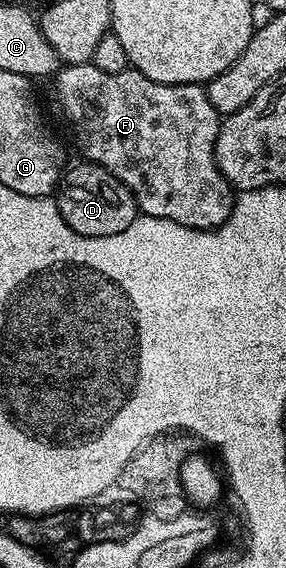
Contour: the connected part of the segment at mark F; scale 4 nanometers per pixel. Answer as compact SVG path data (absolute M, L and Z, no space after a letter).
M91 63L68 64L60 67L53 77L53 83L55 83L55 96L59 99L59 108L63 111L64 118L71 123L72 130L75 131L76 146L83 151L82 159L112 172L131 191L136 209L142 215L153 218L169 218L169 222L177 222L181 226L190 228L216 228L218 224L224 224L229 218L233 203L233 189L231 183L221 174L215 161L215 143L219 137L221 117L213 106L213 102L209 102L204 85L162 84L153 82L153 78L145 78L145 74L134 70L128 70L121 74L105 74L105 70L97 70L97 66L93 66Z

